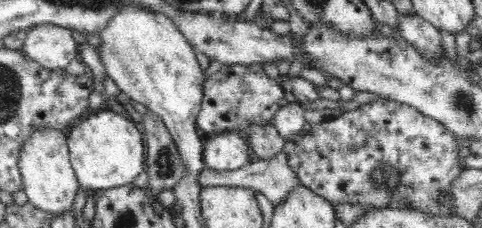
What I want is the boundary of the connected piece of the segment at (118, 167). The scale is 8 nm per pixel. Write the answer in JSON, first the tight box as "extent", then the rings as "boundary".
{"extent":[68,108,145,191],"boundary":[[[107,108],[87,113],[71,127],[68,135],[70,163],[79,184],[95,191],[133,184],[145,171],[143,138],[137,123],[123,114]]]}

